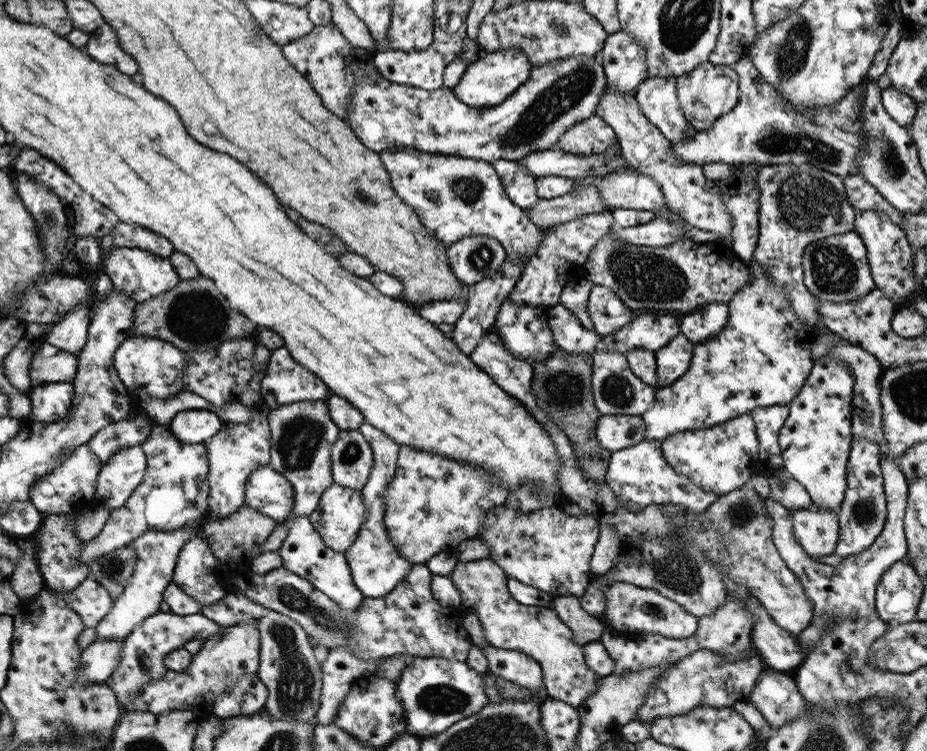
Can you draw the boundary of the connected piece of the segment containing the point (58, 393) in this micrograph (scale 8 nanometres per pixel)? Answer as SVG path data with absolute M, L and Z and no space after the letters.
M44 383L28 392L32 403L30 417L41 423L53 423L64 418L70 410L74 396L72 383Z

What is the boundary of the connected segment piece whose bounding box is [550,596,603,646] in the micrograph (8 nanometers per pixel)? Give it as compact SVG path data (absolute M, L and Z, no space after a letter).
M577 596L554 597L551 609L556 611L558 618L566 625L575 636L575 641L584 646L588 642L598 641L603 633L603 625L590 613L580 606Z

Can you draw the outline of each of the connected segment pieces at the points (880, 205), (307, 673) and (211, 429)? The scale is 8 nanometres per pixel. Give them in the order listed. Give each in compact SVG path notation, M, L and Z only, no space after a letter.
M862 175L843 177L848 202L856 211L885 212L896 226L903 226L903 213L895 209Z
M232 591L215 605L202 608L202 613L206 615L206 618L212 618L214 622L227 627L248 621L259 628L261 662L257 675L269 689L264 709L272 719L284 722L302 721L308 725L317 721L321 693L324 689L319 672L321 664L316 662L312 654L312 646L308 642L306 630L301 623L250 600L246 595L239 595Z
M209 410L182 411L168 425L172 433L186 444L205 443L220 432L224 421Z

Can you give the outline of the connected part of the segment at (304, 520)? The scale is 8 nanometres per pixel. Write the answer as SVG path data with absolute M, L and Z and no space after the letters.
M296 517L294 521L288 522L288 529L286 539L277 550L282 557L283 567L301 575L302 578L309 579L318 590L329 595L343 609L351 611L359 609L365 596L354 584L345 554L328 548L308 517Z

